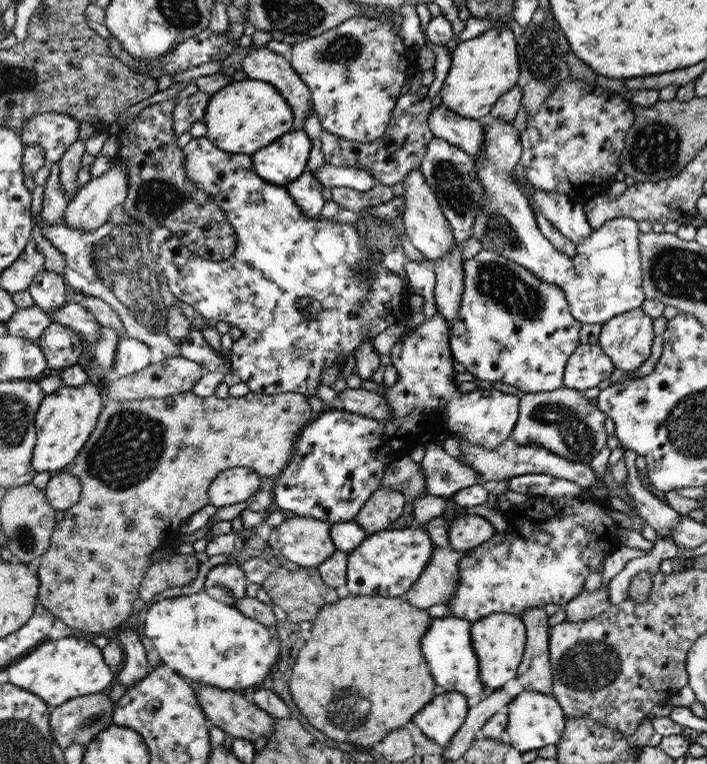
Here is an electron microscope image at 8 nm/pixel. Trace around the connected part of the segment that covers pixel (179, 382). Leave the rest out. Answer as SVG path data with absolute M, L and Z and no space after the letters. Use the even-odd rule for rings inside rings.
M184 356L167 357L161 362L150 363L148 367L138 373L112 380L109 384L107 396L109 400L124 401L130 399L162 398L180 392L188 392L206 372L206 367L202 366L202 364L188 360Z

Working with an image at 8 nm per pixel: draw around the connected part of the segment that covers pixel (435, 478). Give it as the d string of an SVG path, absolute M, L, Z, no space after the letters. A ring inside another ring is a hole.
M441 445L428 446L420 462L422 473L426 477L428 494L450 497L454 492L476 485L478 473L474 467L450 456Z

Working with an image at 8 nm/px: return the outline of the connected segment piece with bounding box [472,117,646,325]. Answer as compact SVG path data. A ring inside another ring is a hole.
M488 119L483 124L484 138L480 145L480 153L475 160L475 174L484 190L484 200L476 216L474 227L472 227L472 237L481 242L484 249L500 253L508 260L516 261L516 264L524 265L526 269L535 274L537 278L554 284L564 290L570 313L574 319L582 324L601 324L608 322L610 318L641 308L646 296L642 289L642 260L640 260L640 248L638 248L638 221L622 217L608 220L606 224L592 232L590 238L584 242L578 242L574 258L566 256L564 252L558 252L555 246L540 232L535 218L535 213L531 207L528 197L521 192L521 188L515 184L513 176L515 166L519 163L522 153L520 143L520 131L514 127L513 123L508 123L504 119Z

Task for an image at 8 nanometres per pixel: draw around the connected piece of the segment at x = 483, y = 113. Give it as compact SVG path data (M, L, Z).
M513 25L494 26L475 38L460 41L452 51L452 66L442 84L441 104L461 117L484 120L495 102L517 86L519 56L517 49L518 29Z

